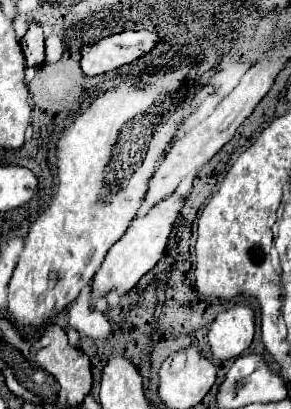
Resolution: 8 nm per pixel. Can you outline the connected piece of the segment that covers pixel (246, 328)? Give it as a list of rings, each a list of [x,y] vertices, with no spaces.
[[[237,304],[221,312],[209,328],[207,340],[217,360],[229,360],[243,354],[255,336],[255,312]]]

